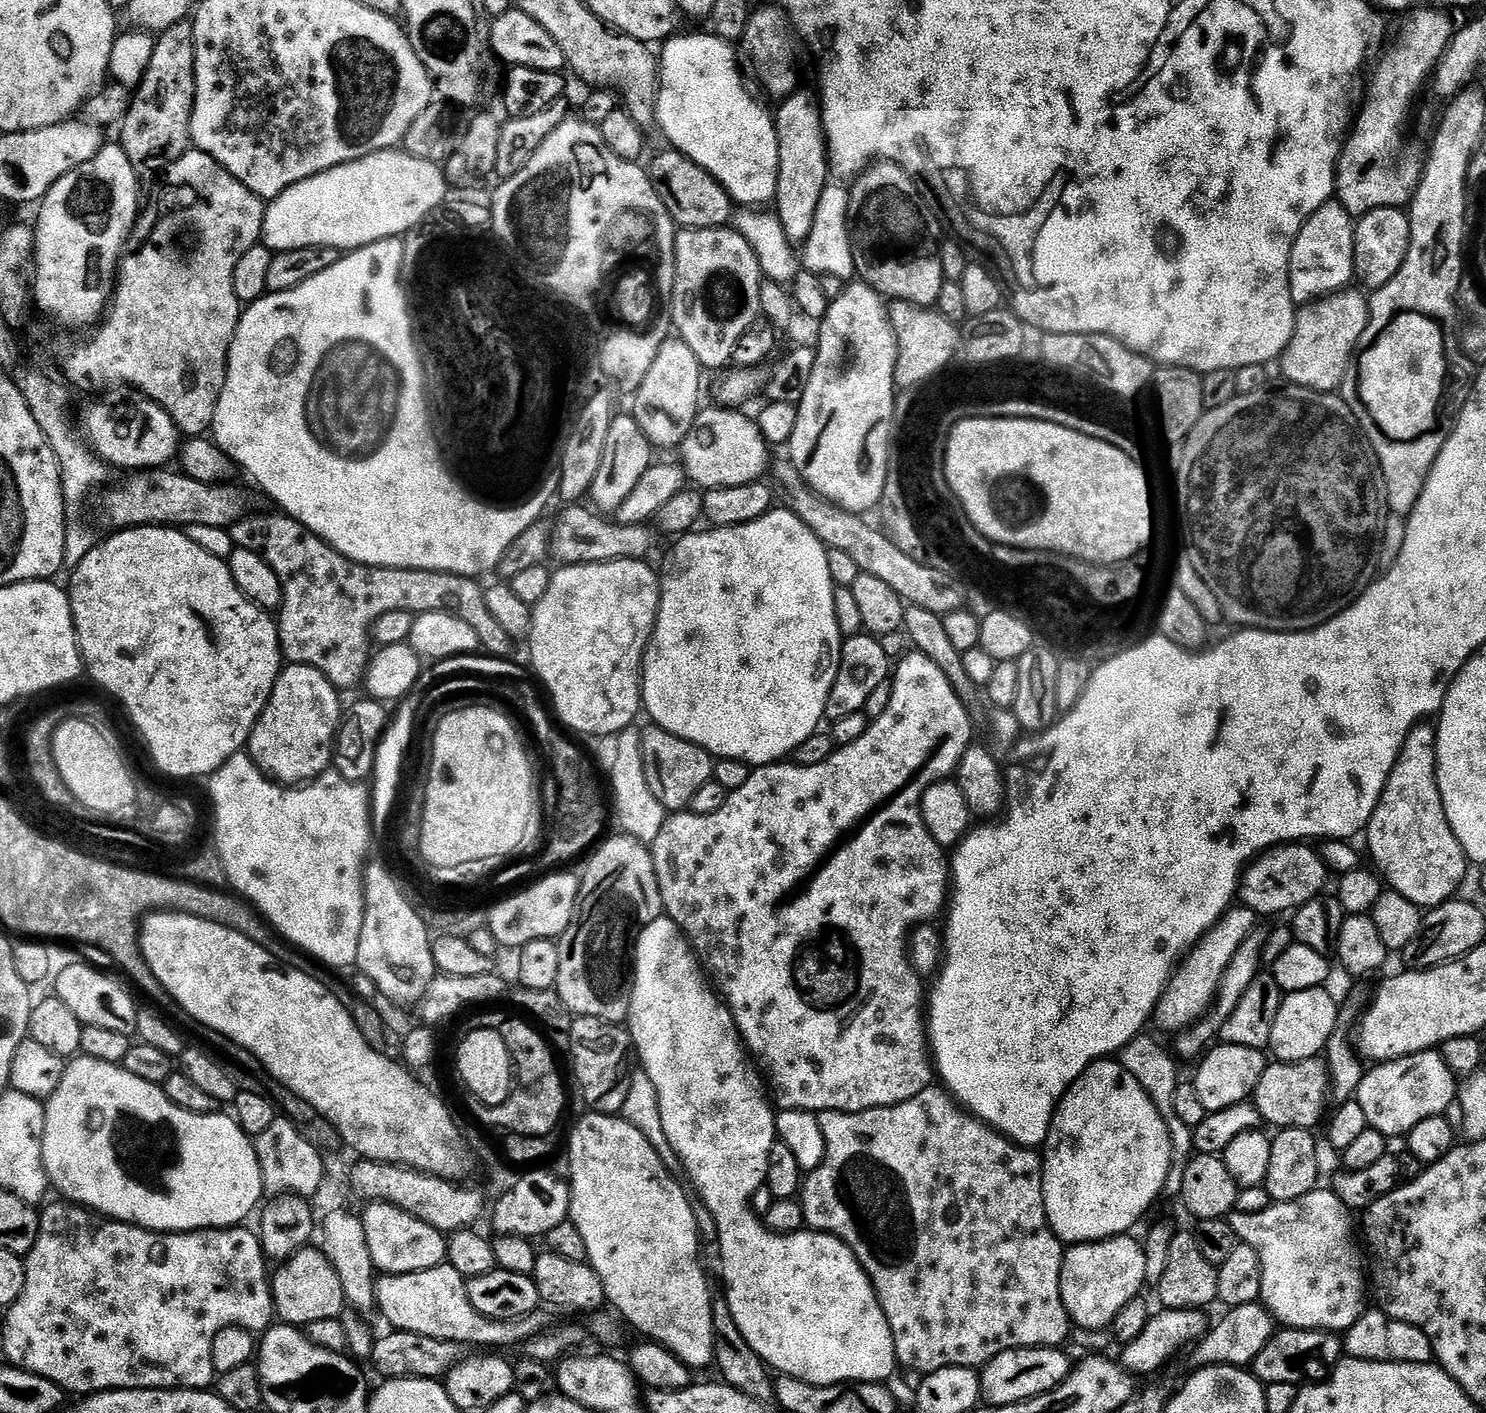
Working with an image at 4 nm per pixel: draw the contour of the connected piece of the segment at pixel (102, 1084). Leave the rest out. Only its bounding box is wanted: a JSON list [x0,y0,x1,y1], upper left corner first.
[44,1054,266,1232]

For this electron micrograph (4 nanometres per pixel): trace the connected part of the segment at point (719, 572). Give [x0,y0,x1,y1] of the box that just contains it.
[642,506,842,766]

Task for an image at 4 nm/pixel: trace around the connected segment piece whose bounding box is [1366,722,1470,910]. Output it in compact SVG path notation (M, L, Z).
M1421 722L1410 730L1370 818L1367 836L1368 852L1376 863L1375 871L1383 877L1391 891L1402 894L1402 898L1410 898L1410 902L1417 904L1421 910L1437 908L1457 895L1456 887L1463 882L1470 869L1470 861L1464 855L1458 838L1454 838L1454 830L1450 830L1450 822L1442 806L1442 794L1436 781L1436 730L1431 723Z

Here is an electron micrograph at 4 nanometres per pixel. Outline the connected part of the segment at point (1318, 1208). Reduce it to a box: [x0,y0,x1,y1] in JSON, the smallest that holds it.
[1228,1190,1366,1332]

